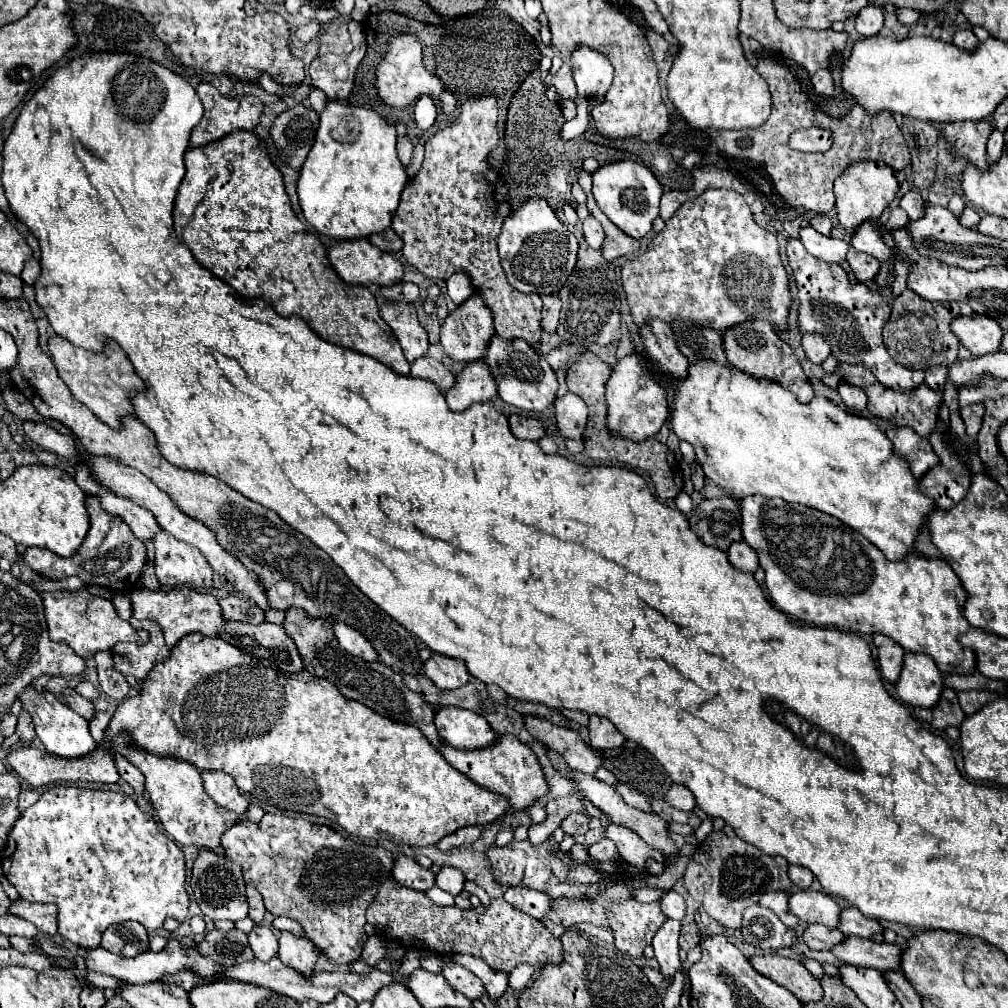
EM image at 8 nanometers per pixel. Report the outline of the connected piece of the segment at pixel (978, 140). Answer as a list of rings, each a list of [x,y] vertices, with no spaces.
[[[989,119],[981,121],[969,121],[969,123],[945,123],[939,125],[939,133],[945,137],[945,141],[957,149],[957,159],[963,159],[977,169],[987,169],[987,155],[985,145],[991,135],[991,123]]]

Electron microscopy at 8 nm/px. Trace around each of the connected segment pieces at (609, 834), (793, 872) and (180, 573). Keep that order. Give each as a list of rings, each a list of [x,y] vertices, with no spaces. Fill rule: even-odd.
[[[609,823],[607,829],[605,829],[605,837],[611,839],[611,841],[617,845],[621,857],[623,857],[627,863],[637,865],[637,867],[643,869],[643,871],[645,871],[645,861],[647,861],[649,857],[653,857],[653,859],[657,859],[657,861],[663,859],[663,853],[661,853],[661,851],[655,851],[655,849],[653,849],[651,845],[647,845],[635,831],[631,831],[631,829],[623,827],[623,825]]]
[[[789,865],[789,877],[791,877],[793,885],[799,889],[809,889],[815,879],[815,875],[811,875],[811,871],[807,871],[805,867],[799,867],[799,865]]]
[[[159,531],[155,543],[155,575],[163,587],[187,585],[197,591],[211,589],[213,569],[197,547],[191,547],[167,531]]]

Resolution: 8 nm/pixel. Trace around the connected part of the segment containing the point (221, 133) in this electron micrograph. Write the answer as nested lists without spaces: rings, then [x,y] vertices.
[[[201,83],[197,87],[197,95],[203,101],[205,115],[203,115],[201,123],[191,133],[191,147],[203,147],[207,143],[213,143],[213,141],[229,135],[235,129],[249,129],[249,131],[253,131],[259,125],[259,117],[261,117],[261,111],[263,111],[263,103],[257,97],[251,97],[251,95],[225,97],[213,85],[207,85],[207,83]]]

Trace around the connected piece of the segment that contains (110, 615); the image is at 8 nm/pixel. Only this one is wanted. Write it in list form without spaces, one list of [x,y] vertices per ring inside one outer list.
[[[87,589],[77,591],[43,591],[39,593],[45,607],[45,619],[49,627],[49,637],[53,641],[67,643],[79,657],[89,659],[97,651],[111,651],[111,647],[119,641],[133,641],[133,643],[147,643],[149,633],[137,631],[129,625],[129,621],[123,621],[115,605],[109,599],[89,595]]]

